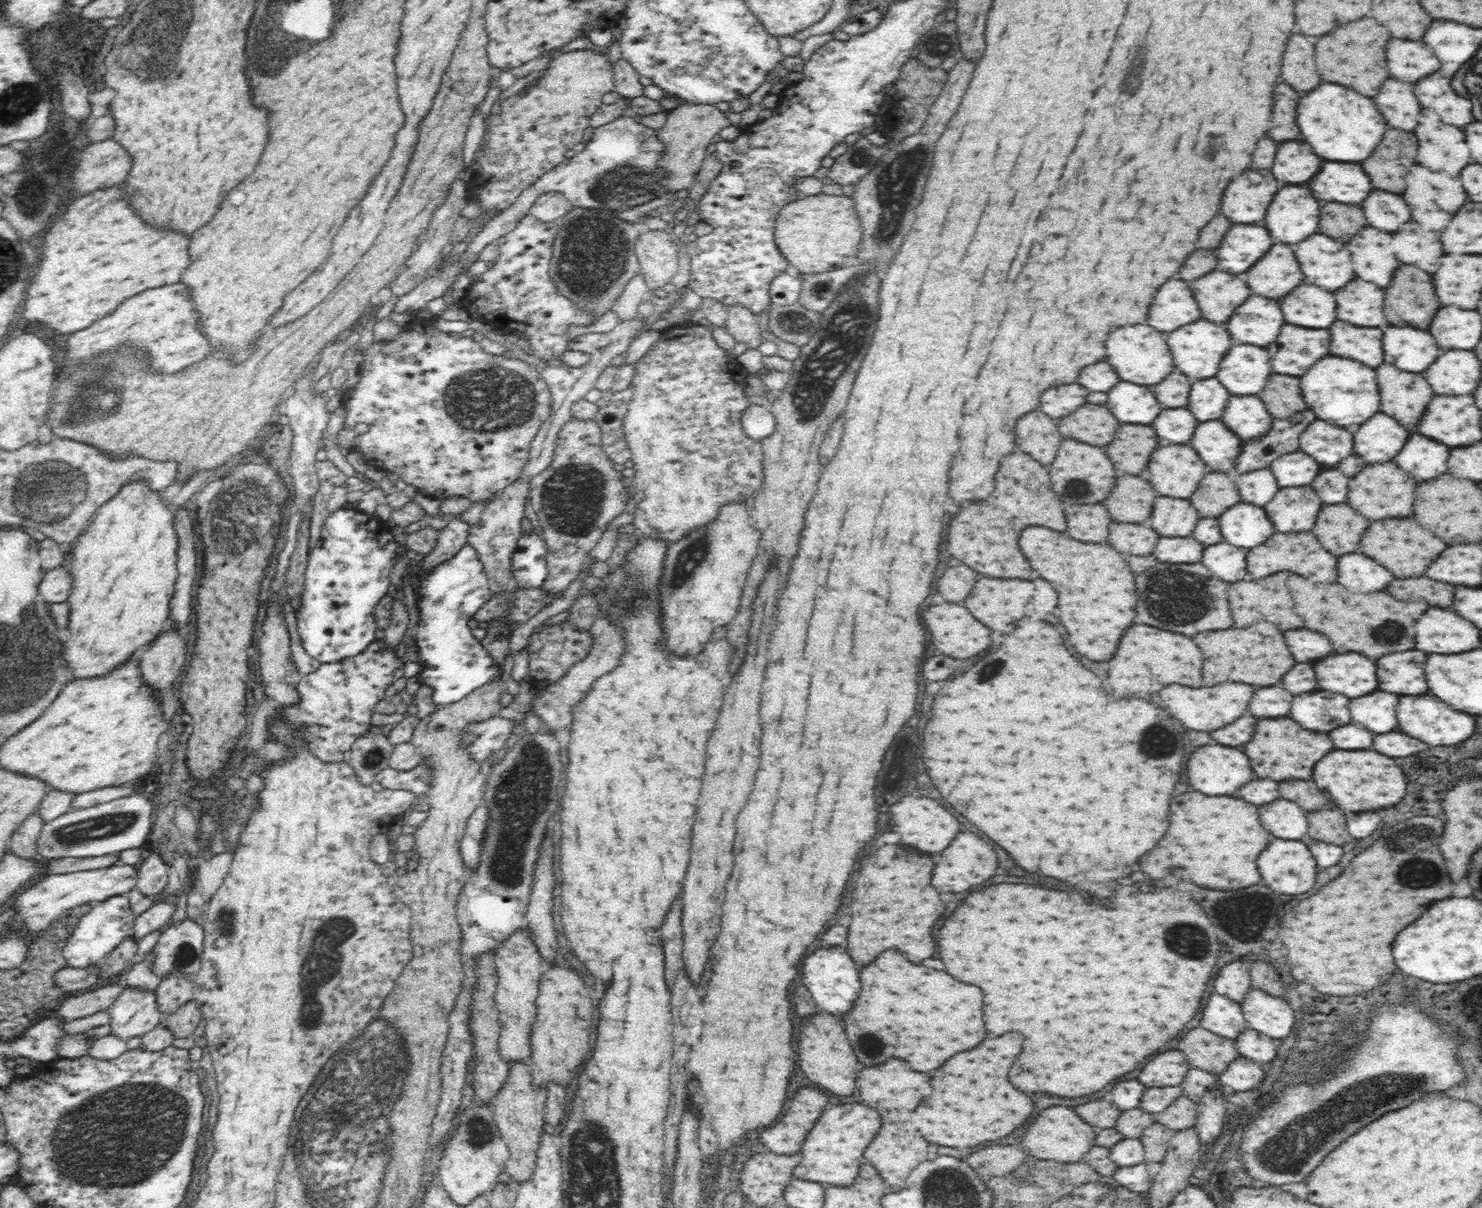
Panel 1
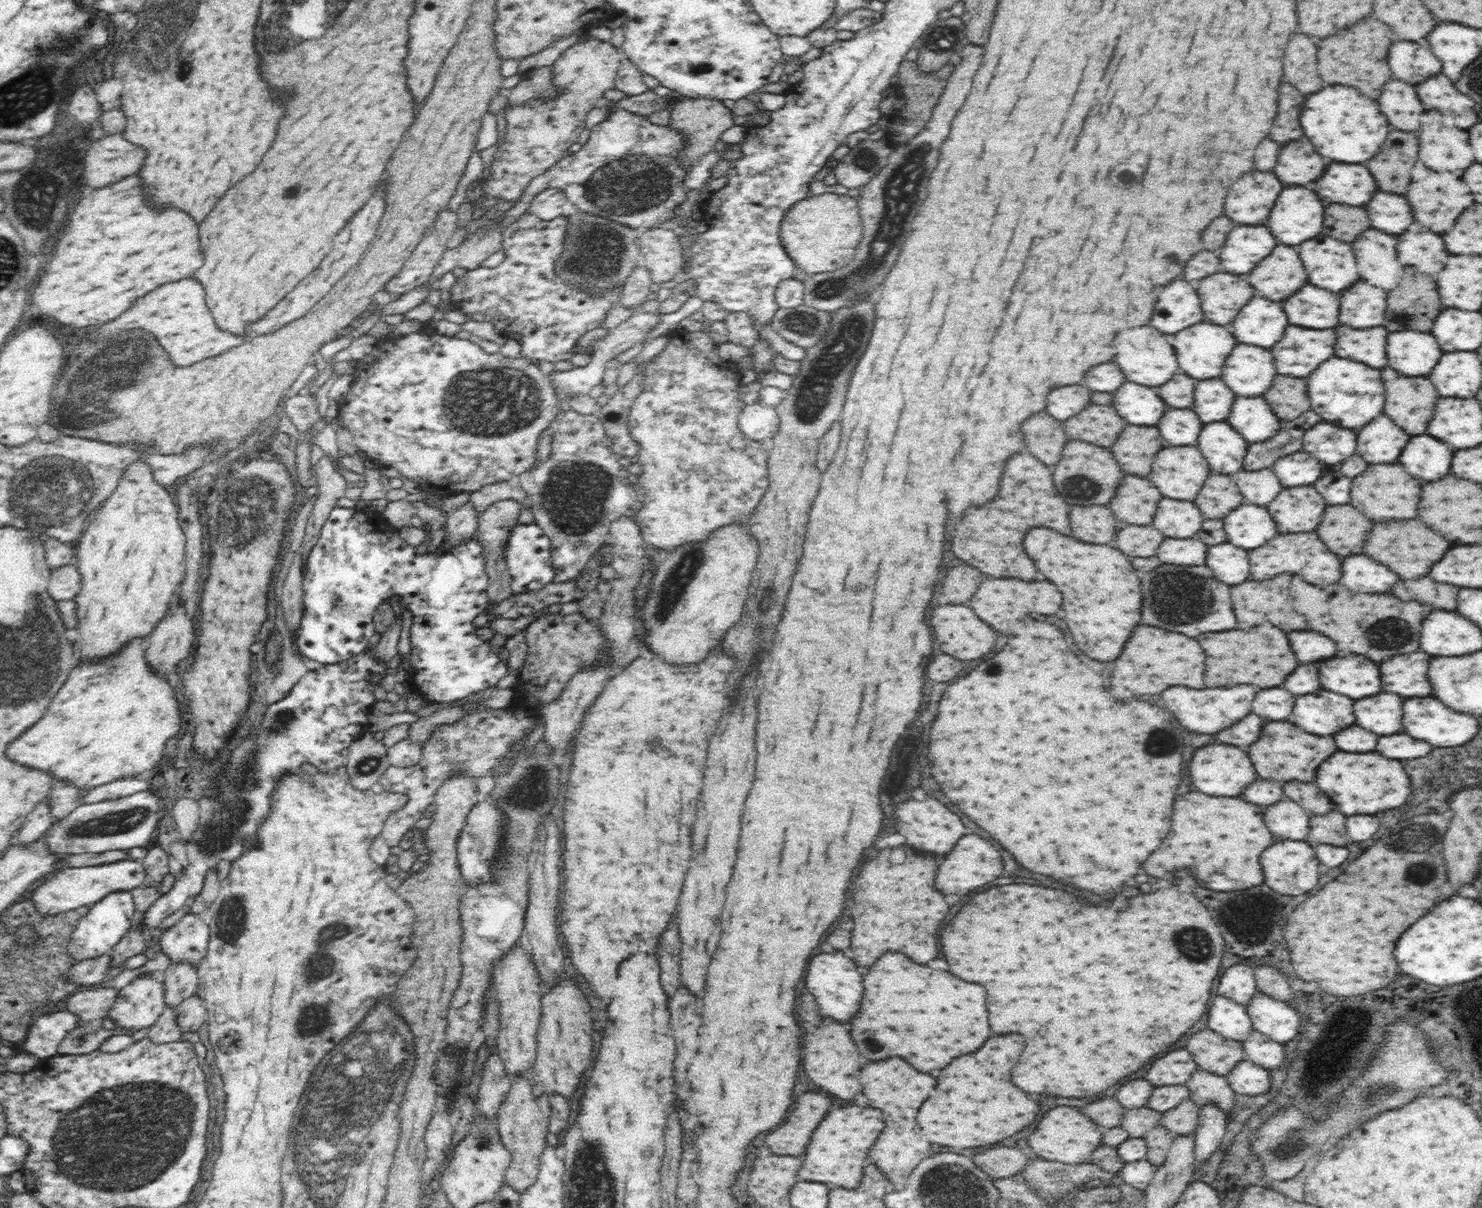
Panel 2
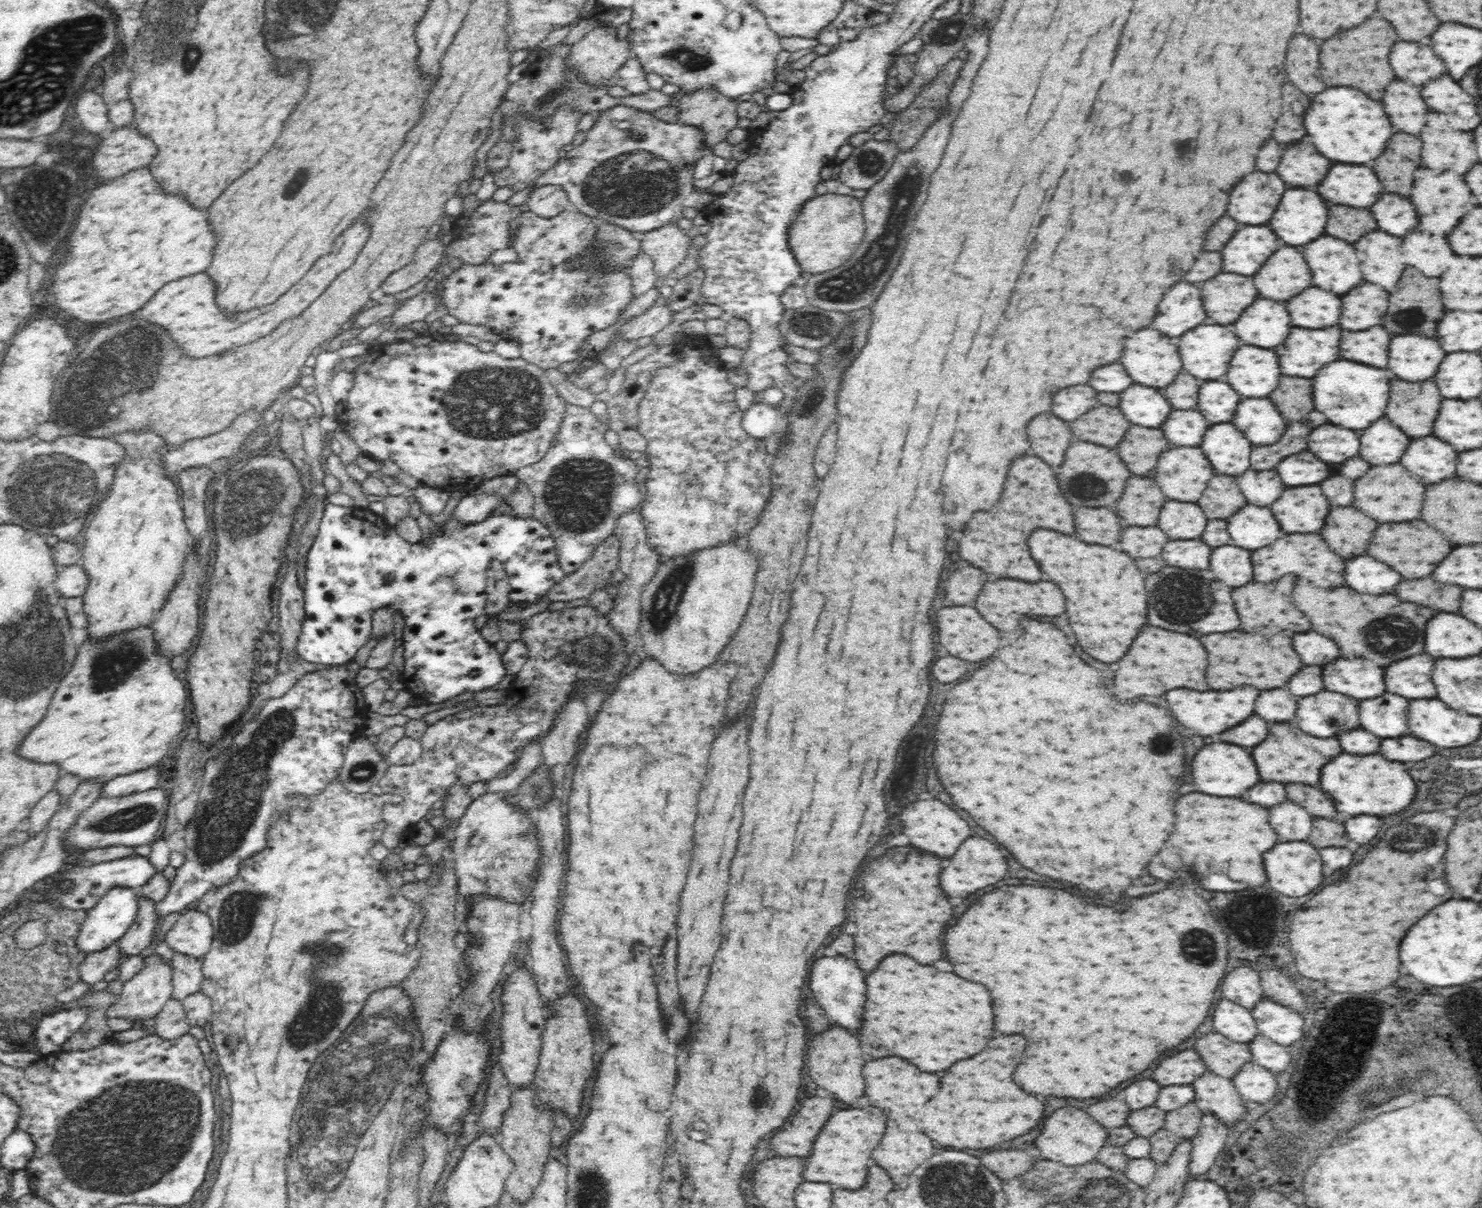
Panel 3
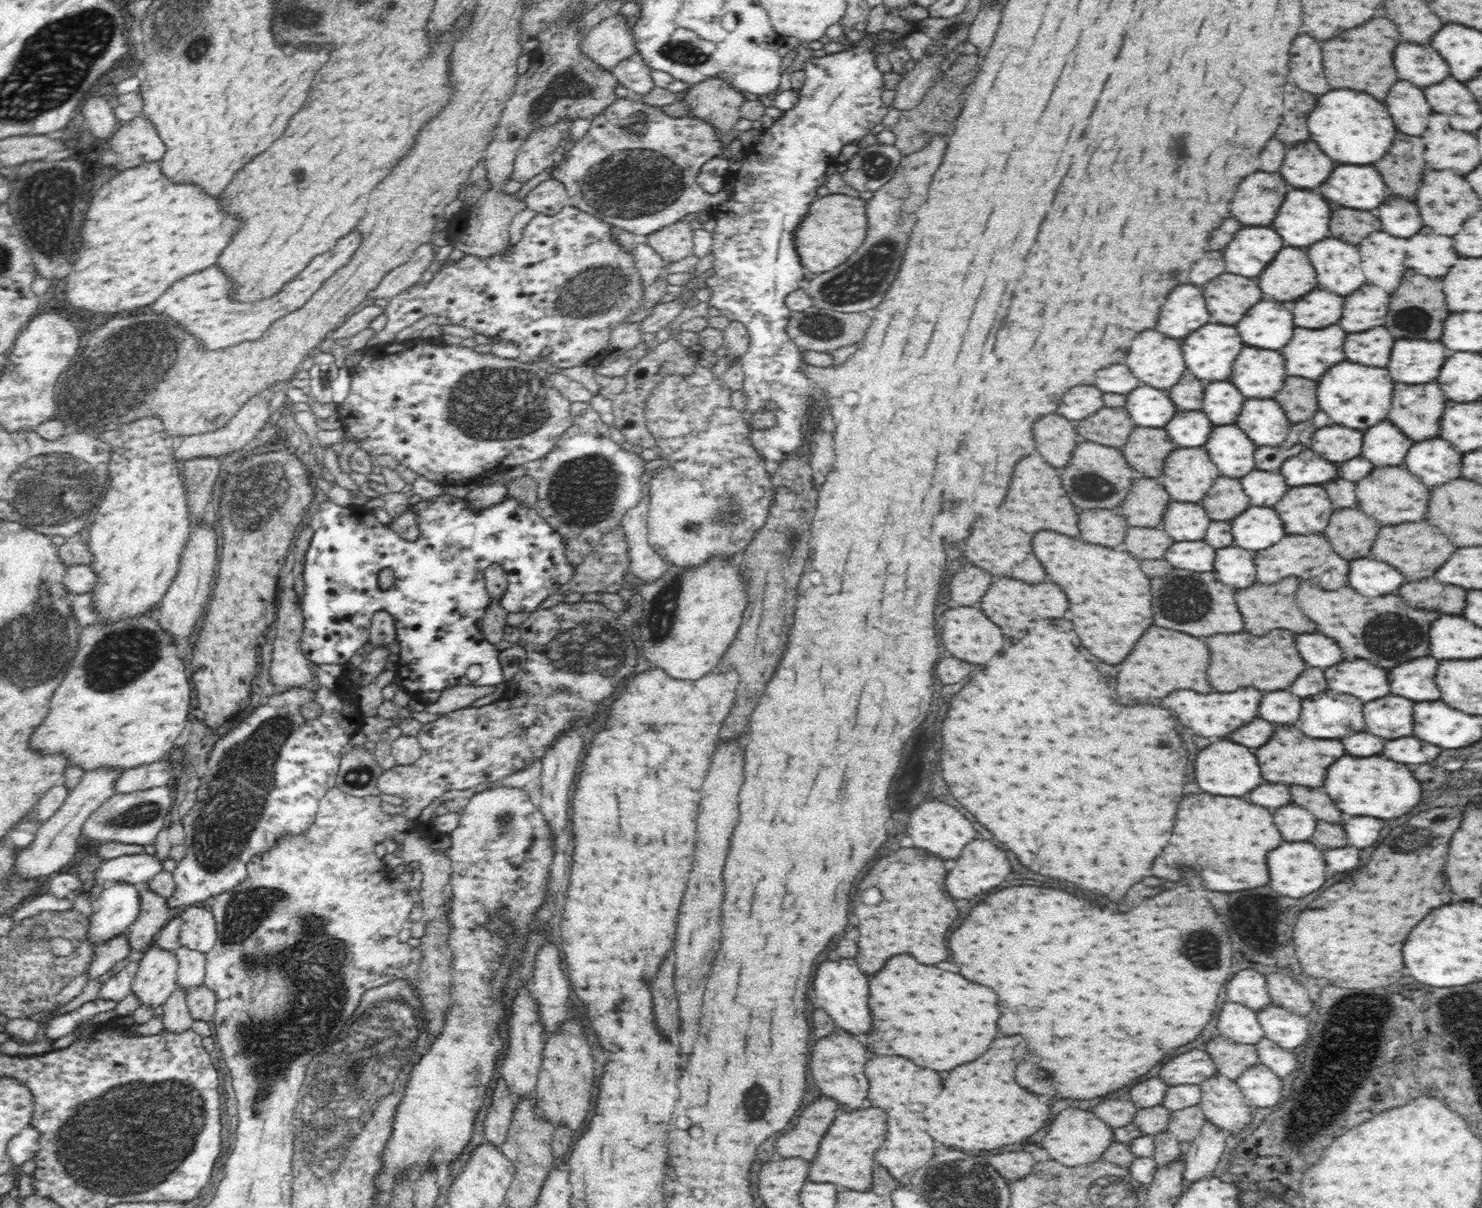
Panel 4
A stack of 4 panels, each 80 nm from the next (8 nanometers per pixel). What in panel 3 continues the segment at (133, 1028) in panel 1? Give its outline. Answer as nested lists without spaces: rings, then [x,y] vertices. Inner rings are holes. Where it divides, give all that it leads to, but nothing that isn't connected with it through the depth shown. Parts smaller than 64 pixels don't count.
[[[157,954],[144,957],[142,970],[127,980],[118,995],[118,1001],[108,1007],[106,1018],[126,1018],[132,1022],[154,1018],[164,1008],[168,1000],[172,998],[172,965],[164,963]]]

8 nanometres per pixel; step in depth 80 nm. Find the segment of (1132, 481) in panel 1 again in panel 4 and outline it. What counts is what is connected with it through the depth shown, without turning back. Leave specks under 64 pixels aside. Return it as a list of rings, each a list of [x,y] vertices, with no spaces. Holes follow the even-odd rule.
[[[1139,475],[1130,488],[1128,498],[1122,502],[1122,514],[1130,526],[1154,528],[1162,522],[1166,506],[1170,504],[1170,495],[1164,486],[1146,476]]]

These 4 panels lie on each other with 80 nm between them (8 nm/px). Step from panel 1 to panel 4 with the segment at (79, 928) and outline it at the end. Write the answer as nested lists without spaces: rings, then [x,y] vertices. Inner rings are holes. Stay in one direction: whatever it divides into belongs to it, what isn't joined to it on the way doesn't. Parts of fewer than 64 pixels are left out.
[[[116,882],[101,891],[100,906],[96,913],[91,914],[87,939],[89,942],[106,942],[118,934],[128,930],[129,926],[137,919],[140,912],[140,897],[138,886],[129,882]]]

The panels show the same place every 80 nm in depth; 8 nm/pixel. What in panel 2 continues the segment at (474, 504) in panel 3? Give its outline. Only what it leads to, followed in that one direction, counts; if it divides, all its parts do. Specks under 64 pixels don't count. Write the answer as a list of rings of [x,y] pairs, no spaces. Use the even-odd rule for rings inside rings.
[[[470,501],[447,514],[446,537],[439,548],[448,550],[448,548],[460,546],[460,544],[464,544],[464,540],[472,538],[477,529],[479,514],[474,510],[474,505]]]

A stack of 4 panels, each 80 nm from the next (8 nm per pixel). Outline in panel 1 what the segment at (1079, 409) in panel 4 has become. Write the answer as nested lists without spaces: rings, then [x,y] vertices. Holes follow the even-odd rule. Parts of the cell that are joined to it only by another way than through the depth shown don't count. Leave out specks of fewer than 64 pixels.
[[[1064,384],[1048,388],[1040,400],[1040,410],[1052,418],[1062,418],[1086,403],[1087,388],[1076,384]]]

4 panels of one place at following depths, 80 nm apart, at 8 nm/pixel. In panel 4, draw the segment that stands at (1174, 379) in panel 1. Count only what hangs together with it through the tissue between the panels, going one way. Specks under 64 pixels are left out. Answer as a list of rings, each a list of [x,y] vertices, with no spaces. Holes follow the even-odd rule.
[[[1187,372],[1182,375],[1182,378],[1172,388],[1166,391],[1178,410],[1200,411],[1203,405],[1204,389],[1207,383],[1207,381],[1198,379],[1192,373]]]

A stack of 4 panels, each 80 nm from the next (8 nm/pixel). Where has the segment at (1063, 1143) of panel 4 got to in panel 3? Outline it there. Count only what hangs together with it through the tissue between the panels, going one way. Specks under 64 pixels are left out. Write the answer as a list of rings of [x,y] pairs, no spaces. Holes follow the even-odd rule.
[[[1066,1106],[1066,1108],[1058,1108],[1054,1110],[1042,1126],[1040,1136],[1034,1140],[1034,1146],[1040,1150],[1042,1158],[1060,1162],[1066,1166],[1078,1166],[1079,1164],[1086,1164],[1087,1162],[1096,1161],[1098,1152],[1108,1144],[1106,1134],[1107,1129],[1104,1130],[1098,1122],[1094,1122],[1088,1114],[1084,1114],[1078,1108]]]

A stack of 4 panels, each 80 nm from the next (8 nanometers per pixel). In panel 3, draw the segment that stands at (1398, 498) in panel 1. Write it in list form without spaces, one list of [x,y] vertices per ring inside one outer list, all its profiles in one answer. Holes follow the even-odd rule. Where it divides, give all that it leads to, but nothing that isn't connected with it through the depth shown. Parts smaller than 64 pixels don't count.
[[[1400,464],[1372,466],[1362,478],[1354,482],[1354,506],[1366,512],[1376,522],[1408,522],[1420,518],[1424,500],[1424,484],[1404,472]]]

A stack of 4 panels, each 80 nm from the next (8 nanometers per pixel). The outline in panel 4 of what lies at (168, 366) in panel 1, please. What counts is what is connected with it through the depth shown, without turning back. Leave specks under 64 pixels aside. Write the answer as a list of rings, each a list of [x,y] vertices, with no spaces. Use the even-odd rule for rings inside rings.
[[[358,230],[346,234],[344,238],[338,240],[336,248],[332,248],[332,256],[330,256],[330,252],[316,256],[316,260],[312,260],[312,264],[308,264],[308,268],[304,272],[300,272],[300,276],[296,276],[296,280],[292,280],[292,284],[286,284],[282,288],[282,292],[278,292],[278,296],[274,296],[272,300],[260,300],[256,304],[232,302],[230,300],[230,290],[232,290],[230,280],[216,266],[212,266],[212,268],[206,268],[204,272],[186,276],[178,284],[172,284],[172,288],[168,288],[164,292],[164,296],[160,296],[152,304],[152,312],[164,314],[164,316],[170,316],[172,320],[176,320],[184,330],[188,330],[192,336],[196,336],[206,350],[220,350],[220,348],[226,348],[226,346],[232,346],[238,342],[256,340],[270,328],[272,322],[302,308],[312,298],[312,294],[320,288],[320,284],[324,284],[338,268],[342,268],[350,262],[356,248],[360,246],[360,242],[362,242],[362,236]]]

